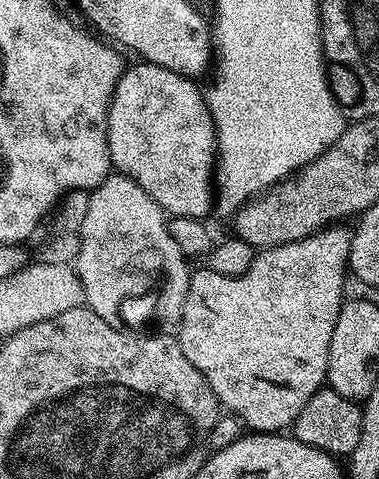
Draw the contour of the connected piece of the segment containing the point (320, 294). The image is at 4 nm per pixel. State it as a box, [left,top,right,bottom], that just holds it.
[178,225,352,433]

